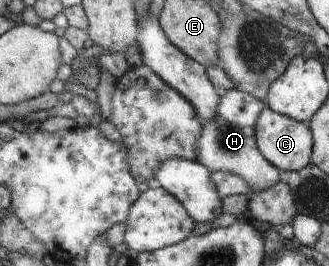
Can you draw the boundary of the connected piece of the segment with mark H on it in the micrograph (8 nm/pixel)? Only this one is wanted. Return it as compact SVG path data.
M234 89L221 92L219 97L219 115L213 121L204 121L203 135L199 139L199 162L212 172L225 171L241 177L253 195L261 193L267 187L273 187L281 179L281 171L265 159L257 148L255 125L261 111L267 106L253 95Z

